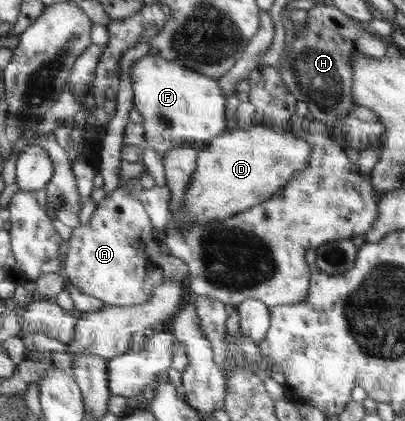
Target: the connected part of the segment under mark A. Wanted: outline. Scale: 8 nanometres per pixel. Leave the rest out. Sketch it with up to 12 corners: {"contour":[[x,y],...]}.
{"contour":[[137,192],[73,228],[62,270],[106,306],[189,272],[162,253]]}

